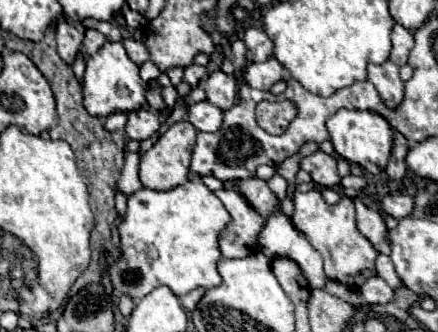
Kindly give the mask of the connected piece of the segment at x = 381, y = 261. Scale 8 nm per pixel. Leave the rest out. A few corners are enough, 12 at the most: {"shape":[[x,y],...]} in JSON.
{"shape":[[378,254],[376,272],[392,288],[402,286],[392,260]]}

